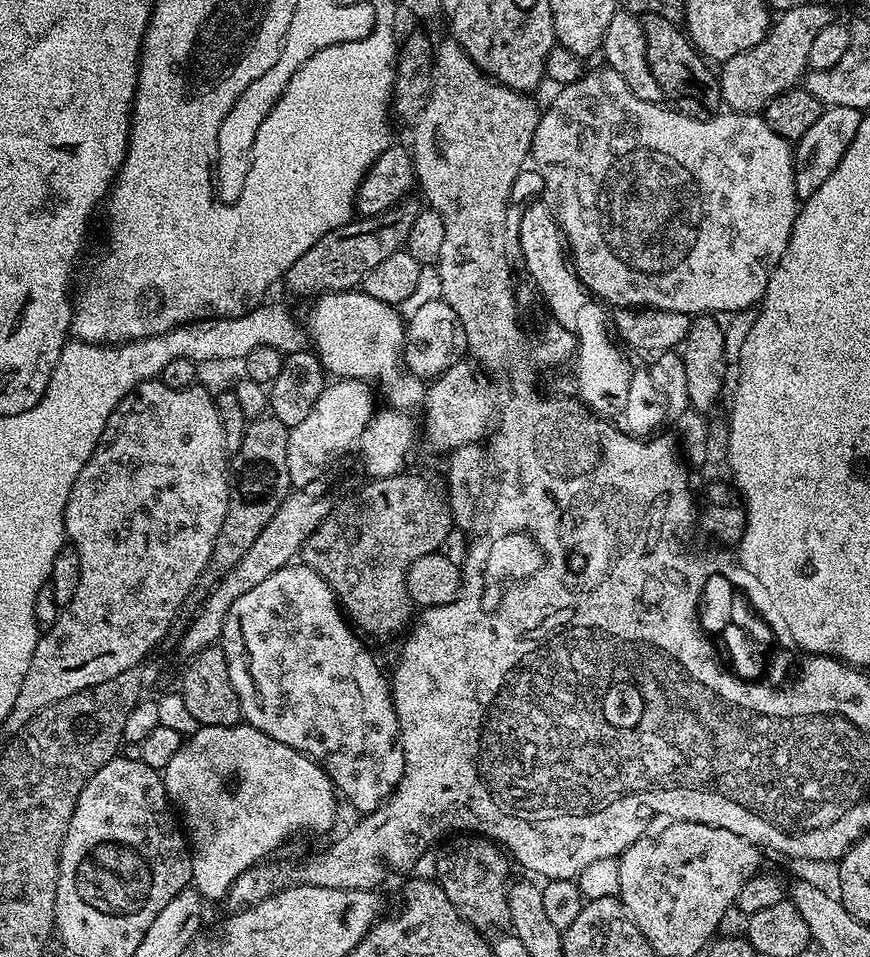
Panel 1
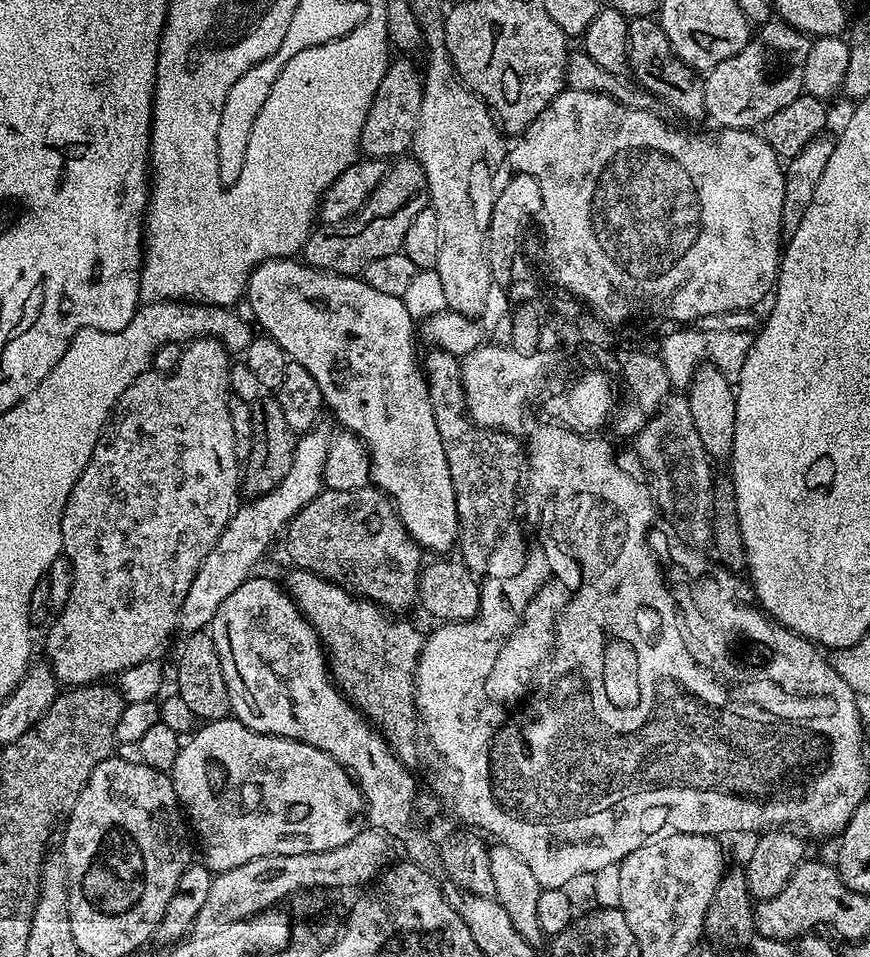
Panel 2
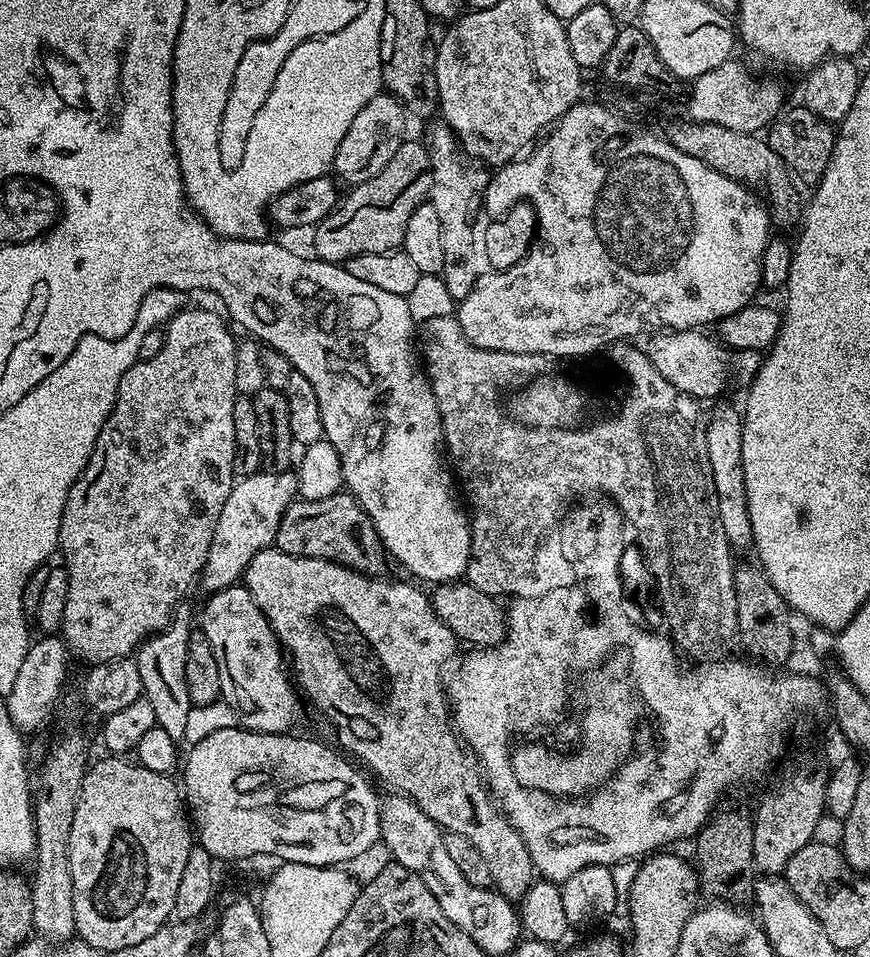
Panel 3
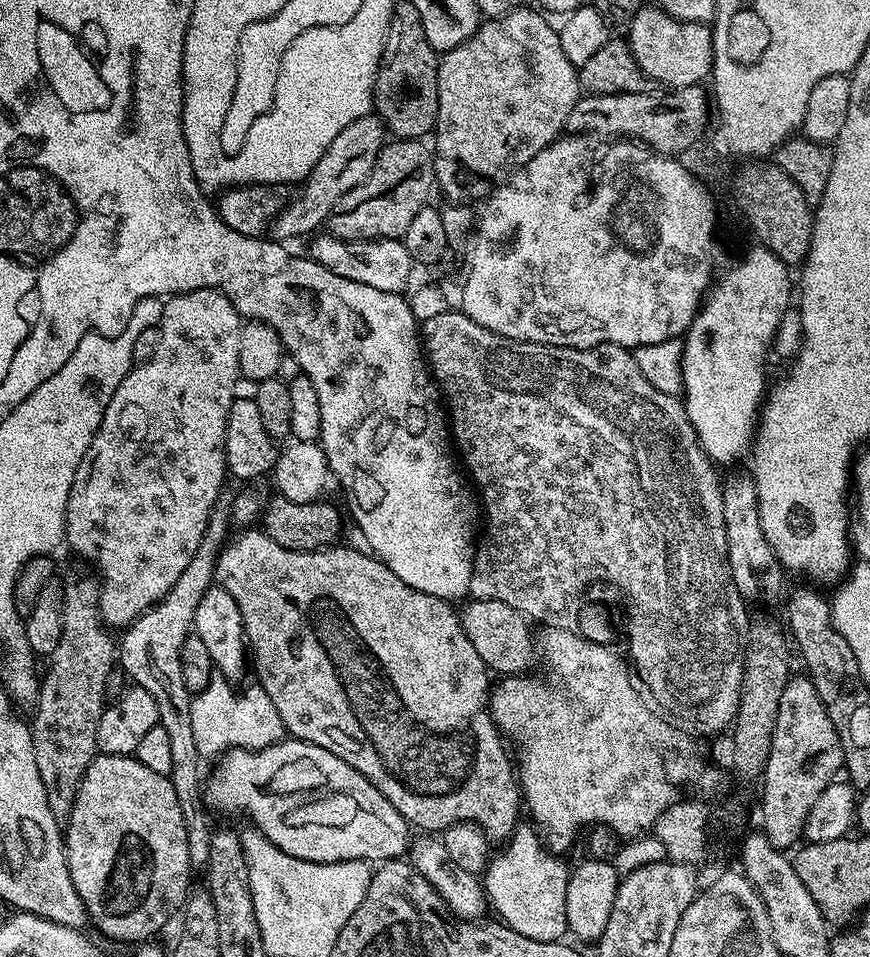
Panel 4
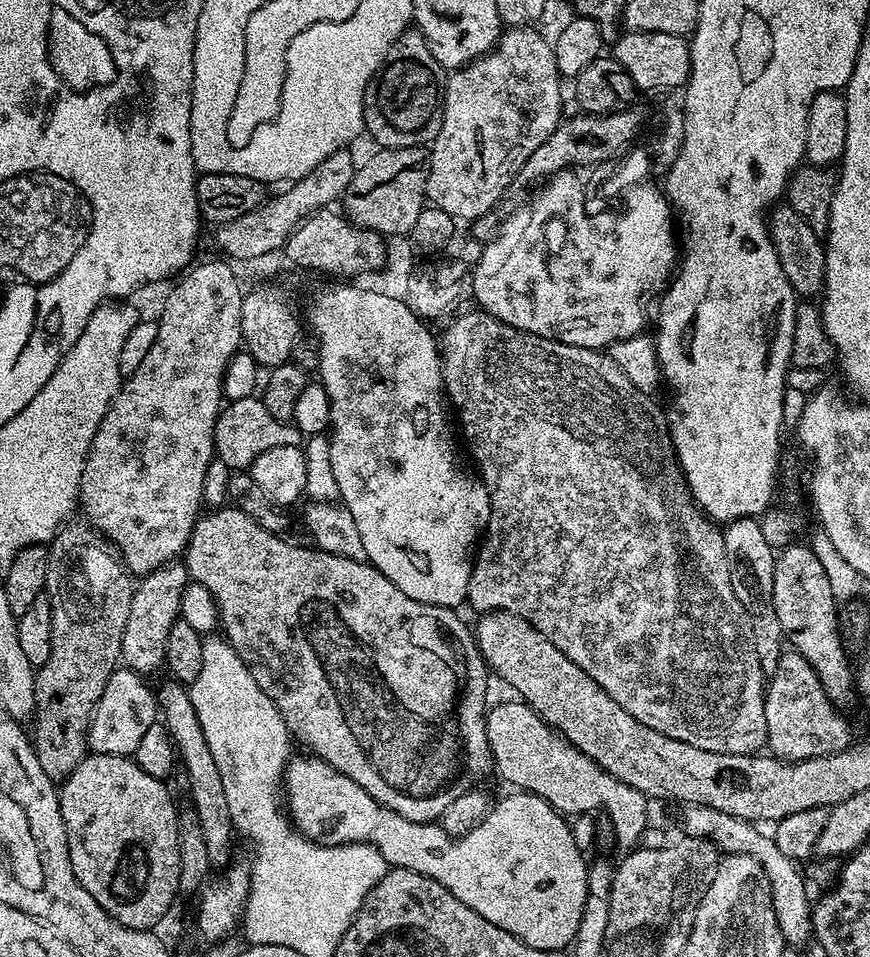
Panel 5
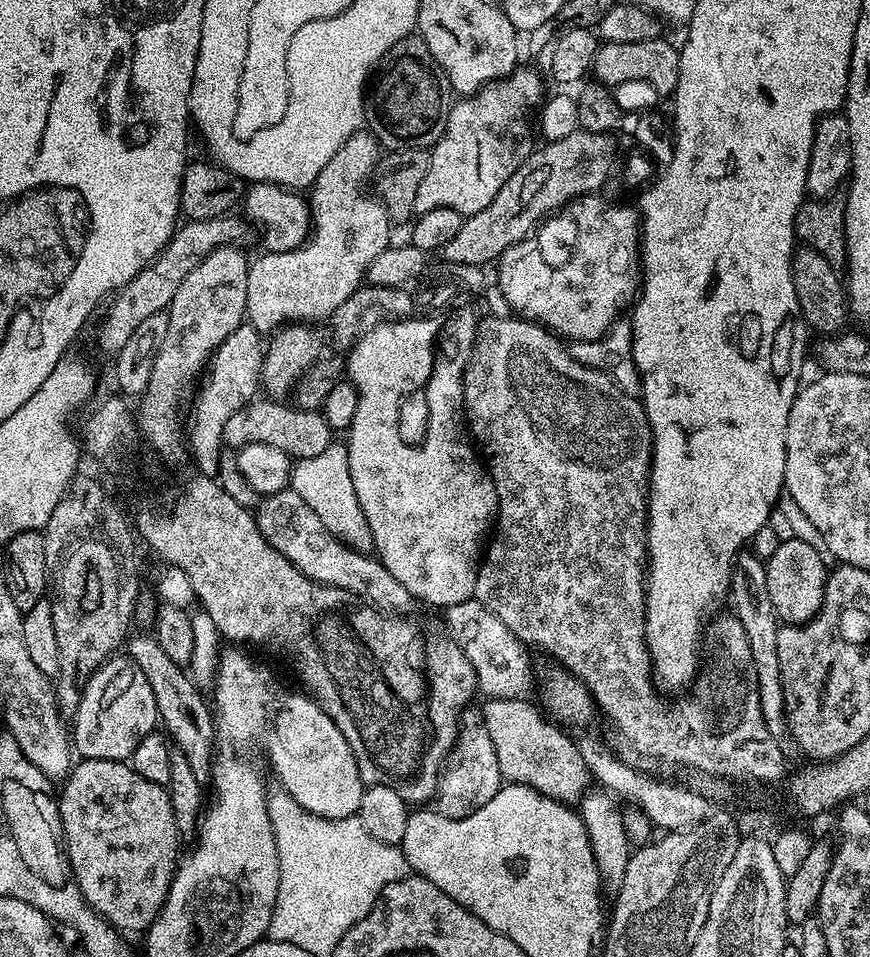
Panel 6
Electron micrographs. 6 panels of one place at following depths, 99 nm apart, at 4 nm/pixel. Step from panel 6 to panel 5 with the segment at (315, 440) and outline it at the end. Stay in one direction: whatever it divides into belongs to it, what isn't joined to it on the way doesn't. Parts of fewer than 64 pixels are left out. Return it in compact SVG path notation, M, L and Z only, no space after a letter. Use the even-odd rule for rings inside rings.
M255 395L225 403L214 426L215 459L226 462L226 466L233 470L251 469L254 460L260 454L266 454L266 450L274 450L274 446L299 445L300 440L302 434L296 425L274 418L274 414L266 410L263 399Z

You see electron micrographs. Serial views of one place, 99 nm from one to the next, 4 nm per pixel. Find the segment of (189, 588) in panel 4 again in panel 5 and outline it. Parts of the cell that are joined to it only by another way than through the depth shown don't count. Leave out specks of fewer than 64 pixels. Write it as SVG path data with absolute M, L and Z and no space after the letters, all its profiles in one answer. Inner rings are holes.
M183 562L163 564L158 570L139 577L132 590L130 618L126 618L126 634L122 634L120 651L123 663L132 671L149 674L164 668L166 638L170 635L170 626L180 619L182 594L189 583L188 567Z

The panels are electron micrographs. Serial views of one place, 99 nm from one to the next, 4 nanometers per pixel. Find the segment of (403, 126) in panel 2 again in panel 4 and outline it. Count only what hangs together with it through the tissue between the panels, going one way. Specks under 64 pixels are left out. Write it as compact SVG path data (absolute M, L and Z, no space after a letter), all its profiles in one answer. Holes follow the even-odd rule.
M369 114L350 122L330 146L326 146L326 154L318 158L314 170L305 176L299 185L300 193L293 195L285 208L276 216L270 229L271 239L277 242L292 242L299 236L311 237L317 231L316 227L327 221L344 194L354 190L362 182L366 182L368 175L374 170L378 156L386 143L386 129L379 116Z

